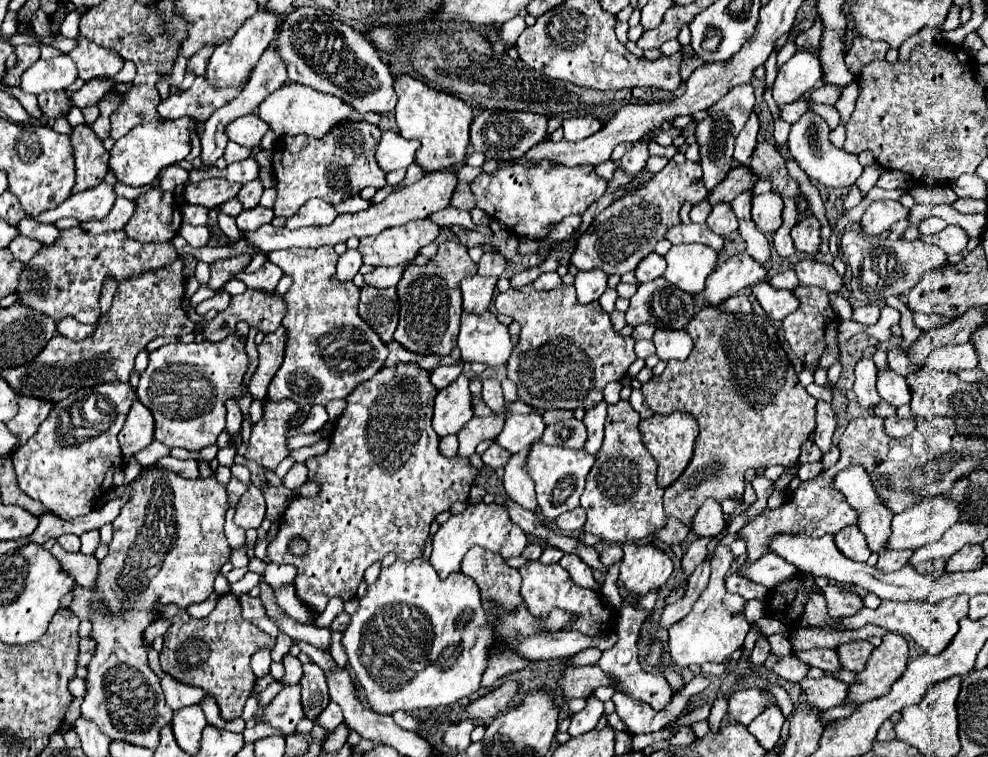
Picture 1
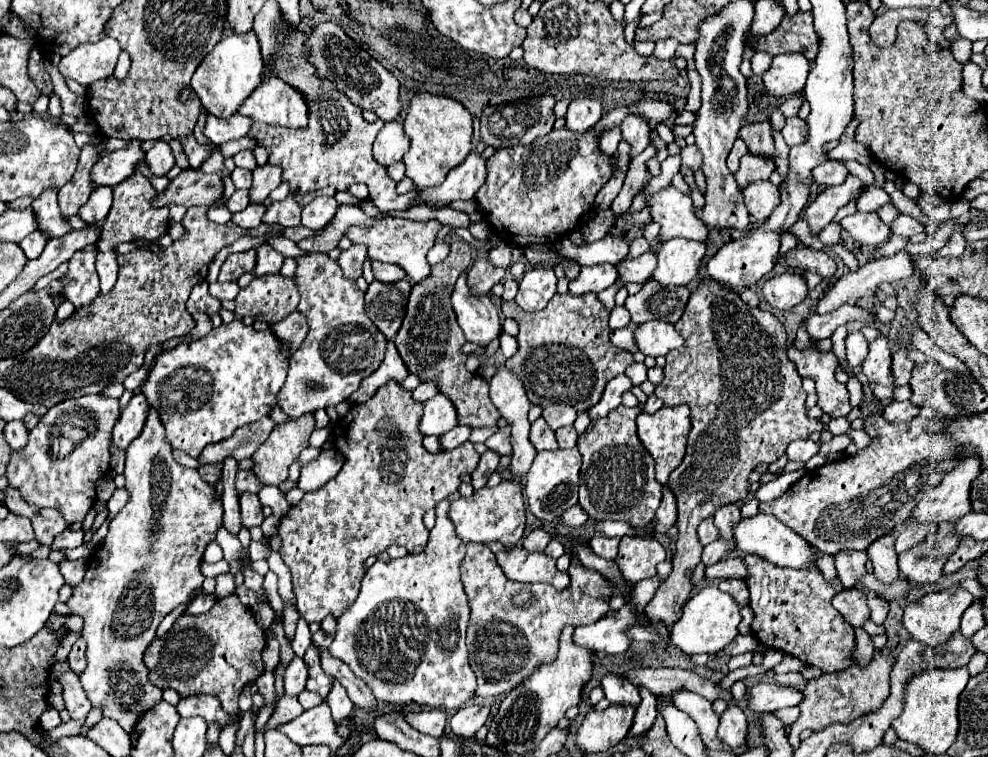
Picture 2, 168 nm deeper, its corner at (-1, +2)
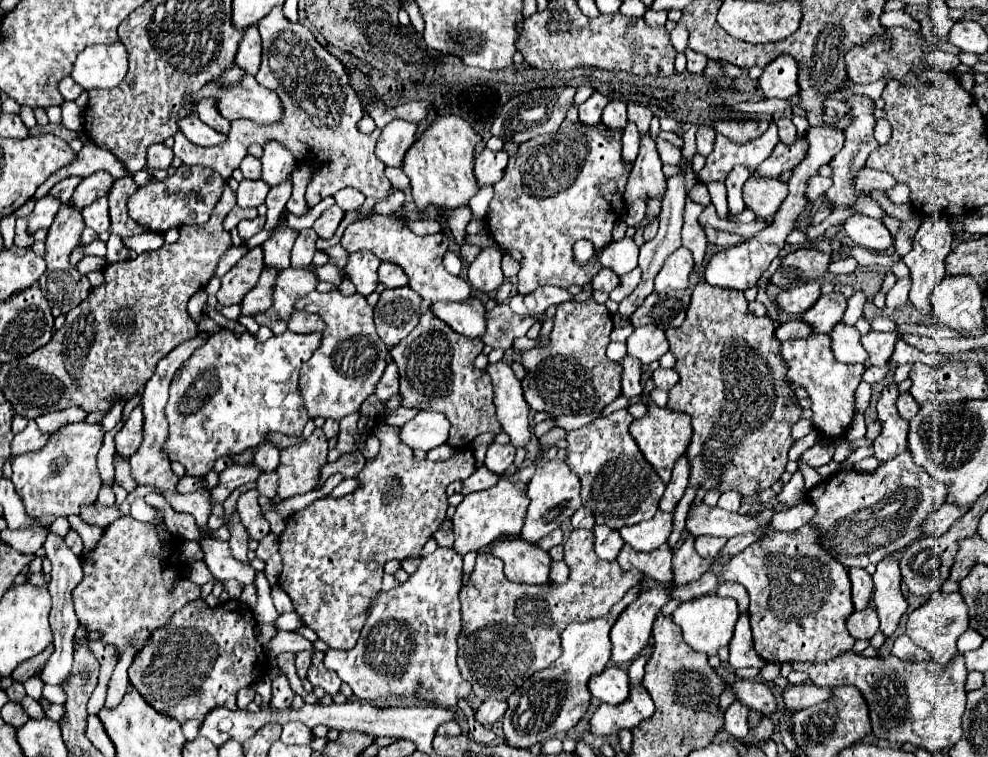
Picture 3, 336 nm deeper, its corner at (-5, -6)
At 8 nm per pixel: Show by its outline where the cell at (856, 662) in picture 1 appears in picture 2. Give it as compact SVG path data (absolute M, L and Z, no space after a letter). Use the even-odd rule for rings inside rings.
M745 553L741 559L749 567L749 605L755 613L751 629L759 643L799 657L803 663L815 665L825 673L843 671L853 665L853 653L857 645L853 627L845 623L845 619L831 605L831 599L843 589L839 579L825 581L817 569L797 571L777 567L757 555Z

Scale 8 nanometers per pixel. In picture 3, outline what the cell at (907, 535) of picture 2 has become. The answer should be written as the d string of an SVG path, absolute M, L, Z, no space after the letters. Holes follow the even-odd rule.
M943 503L937 511L933 511L925 521L923 521L923 535L929 537L941 537L961 515L965 515L969 509L967 507L957 507L955 503Z

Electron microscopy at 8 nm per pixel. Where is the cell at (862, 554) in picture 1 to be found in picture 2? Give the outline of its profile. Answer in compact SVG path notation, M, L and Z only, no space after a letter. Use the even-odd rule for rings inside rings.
M839 551L835 555L835 567L845 589L855 587L857 579L865 573L867 553L865 551Z

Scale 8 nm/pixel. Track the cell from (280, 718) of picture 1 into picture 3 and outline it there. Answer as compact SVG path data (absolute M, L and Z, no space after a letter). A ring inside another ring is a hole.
M301 651L301 653L297 653L295 665L297 665L297 673L299 673L301 679L305 679L305 675L307 675L307 669L311 665L311 655L313 655L313 651Z

